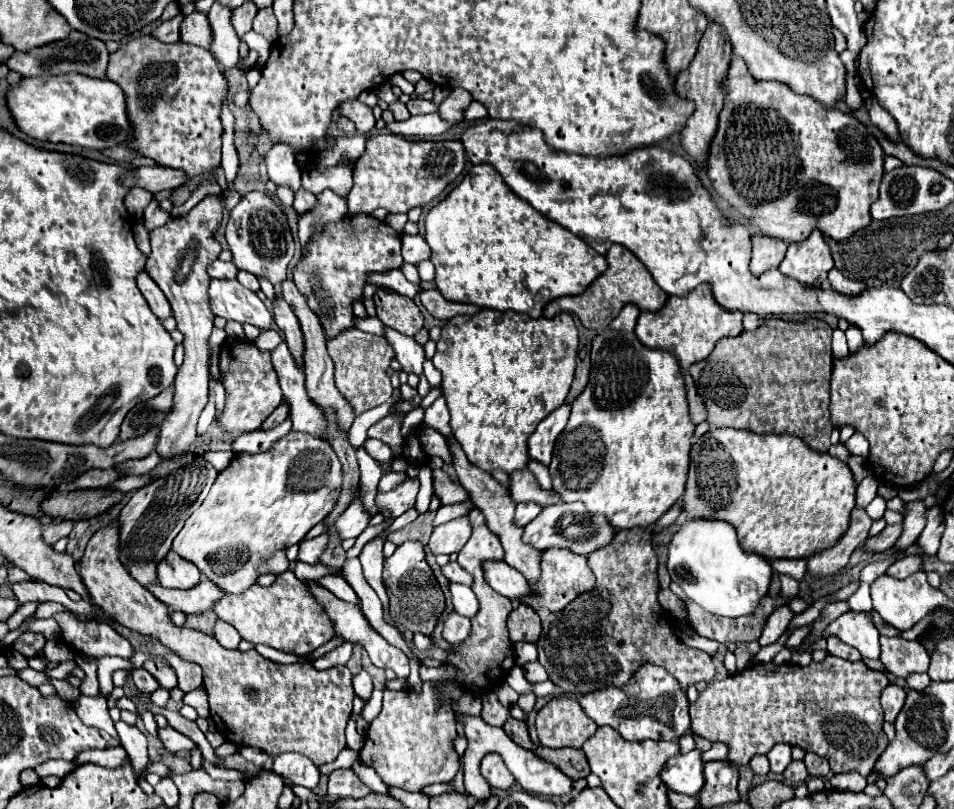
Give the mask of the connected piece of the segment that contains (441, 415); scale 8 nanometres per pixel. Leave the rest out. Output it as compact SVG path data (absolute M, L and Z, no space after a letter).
M440 396L430 407L425 409L423 423L438 430L446 438L454 437L449 421L450 412L444 396Z

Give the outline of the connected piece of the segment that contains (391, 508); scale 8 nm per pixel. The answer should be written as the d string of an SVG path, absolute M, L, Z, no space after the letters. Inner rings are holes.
M408 478L396 490L390 490L386 494L378 492L376 506L378 506L378 510L386 508L394 518L398 518L400 514L404 514L406 510L410 510L414 506L418 488L420 488L420 480L418 478Z

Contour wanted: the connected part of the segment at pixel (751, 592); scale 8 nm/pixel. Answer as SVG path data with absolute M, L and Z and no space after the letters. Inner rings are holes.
M686 520L682 524L682 528L676 532L668 546L668 572L690 600L700 604L704 610L726 618L752 614L758 608L760 600L768 596L768 588L772 582L770 562L764 556L744 552L736 538L736 528L732 528L728 522L718 520Z

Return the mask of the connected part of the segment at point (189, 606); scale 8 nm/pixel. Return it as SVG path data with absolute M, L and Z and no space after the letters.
M206 578L190 590L170 590L160 584L148 584L146 588L160 602L164 602L184 614L206 612L214 602L218 602L224 596L224 592L220 592L220 588L216 588L216 584L212 584L212 580L206 580Z

